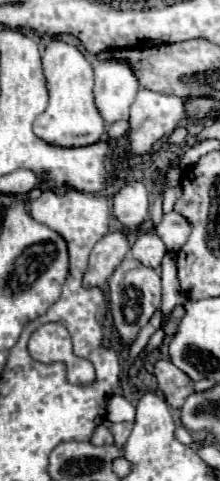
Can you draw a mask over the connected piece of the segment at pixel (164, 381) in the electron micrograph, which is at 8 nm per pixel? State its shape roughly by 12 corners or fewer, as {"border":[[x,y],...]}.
{"border":[[158,361],[154,375],[166,403],[182,407],[204,389],[172,361]]}

